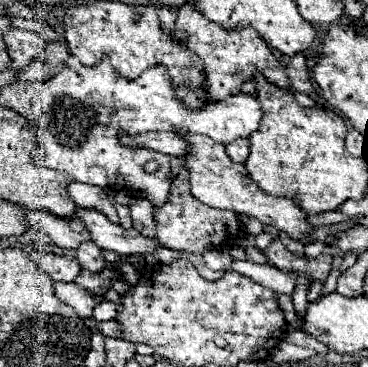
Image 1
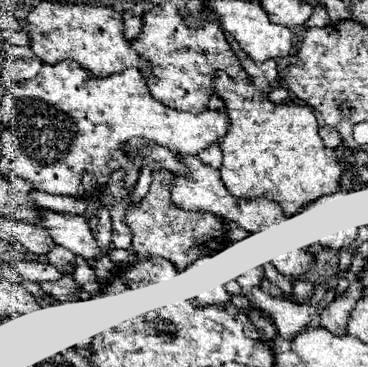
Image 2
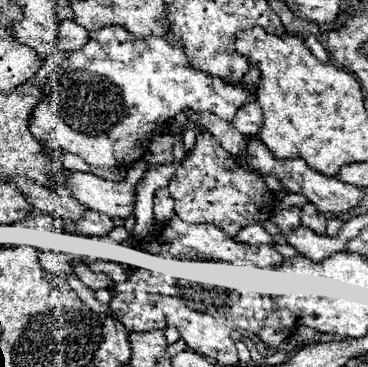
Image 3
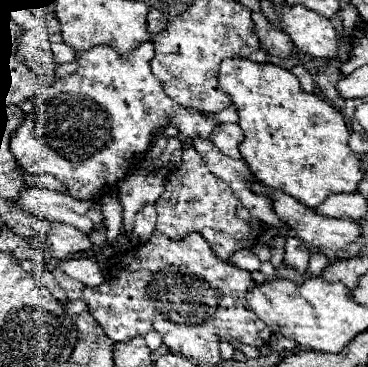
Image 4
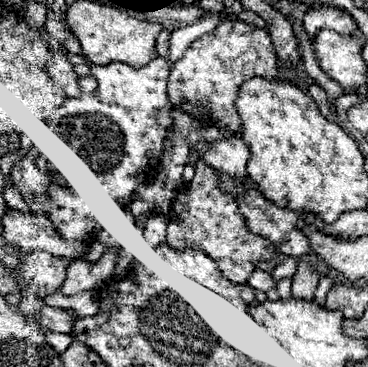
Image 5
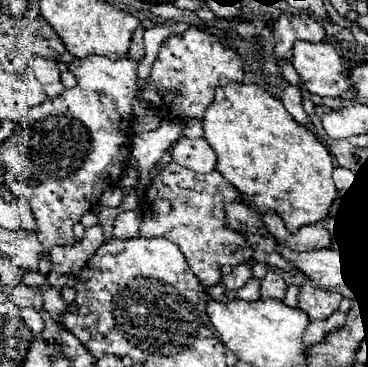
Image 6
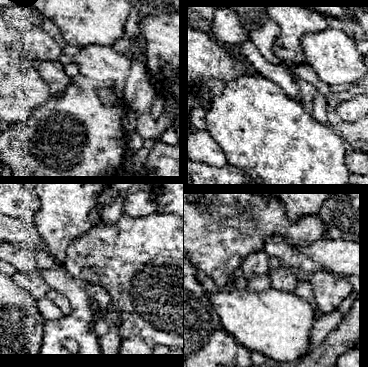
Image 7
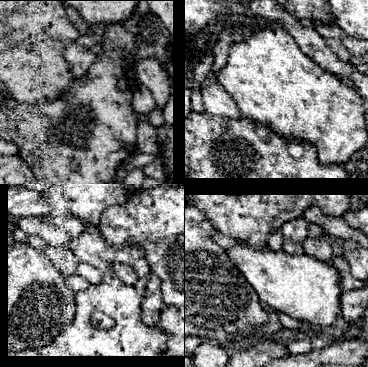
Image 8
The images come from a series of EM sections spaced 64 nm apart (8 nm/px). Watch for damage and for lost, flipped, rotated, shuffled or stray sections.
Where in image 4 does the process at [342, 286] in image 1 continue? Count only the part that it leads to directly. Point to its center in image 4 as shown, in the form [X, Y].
[348, 271]

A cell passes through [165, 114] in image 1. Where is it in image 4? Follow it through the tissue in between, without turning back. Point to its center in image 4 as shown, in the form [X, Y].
[85, 130]

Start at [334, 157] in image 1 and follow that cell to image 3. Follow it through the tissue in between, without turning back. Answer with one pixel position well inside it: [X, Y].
[310, 111]

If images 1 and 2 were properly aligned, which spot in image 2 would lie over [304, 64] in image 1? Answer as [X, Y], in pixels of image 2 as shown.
[275, 68]

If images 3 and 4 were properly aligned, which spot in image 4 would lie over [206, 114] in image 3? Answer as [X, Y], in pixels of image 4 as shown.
[191, 139]

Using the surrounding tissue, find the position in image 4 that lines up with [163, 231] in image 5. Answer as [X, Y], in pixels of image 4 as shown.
[155, 209]

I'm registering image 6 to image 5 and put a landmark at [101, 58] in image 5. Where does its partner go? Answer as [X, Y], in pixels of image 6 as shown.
[78, 53]

